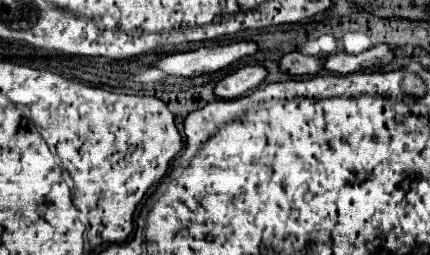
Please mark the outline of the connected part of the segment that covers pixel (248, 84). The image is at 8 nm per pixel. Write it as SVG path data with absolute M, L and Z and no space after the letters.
M245 66L239 68L233 74L227 74L225 78L221 78L217 82L217 86L213 88L213 94L219 100L231 100L231 98L239 98L245 92L257 88L263 80L265 80L265 68L261 66Z

